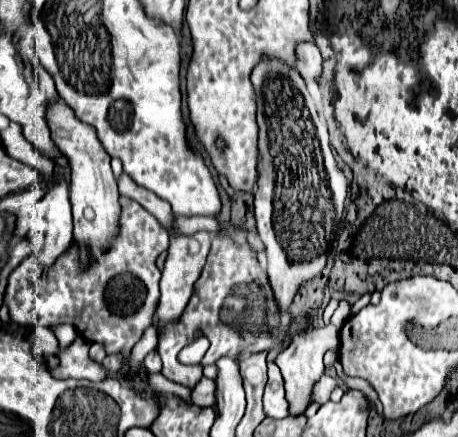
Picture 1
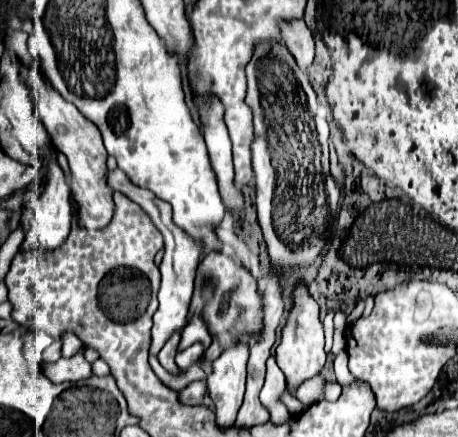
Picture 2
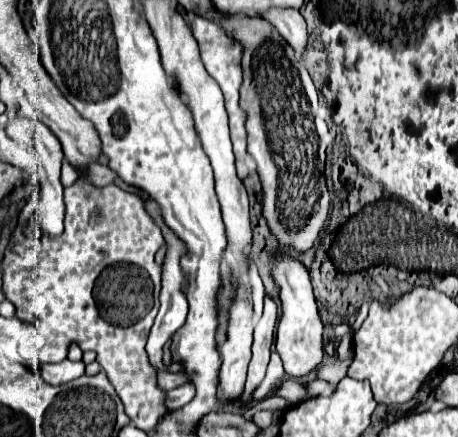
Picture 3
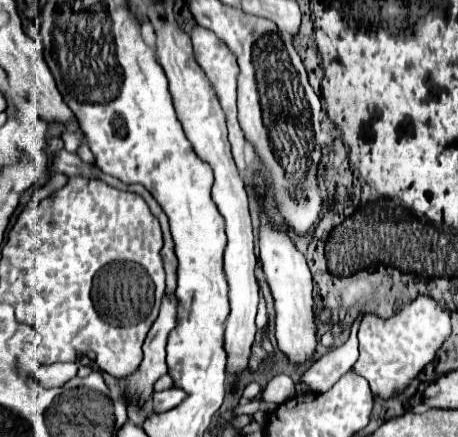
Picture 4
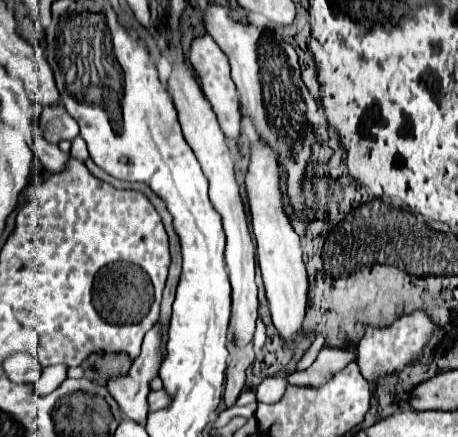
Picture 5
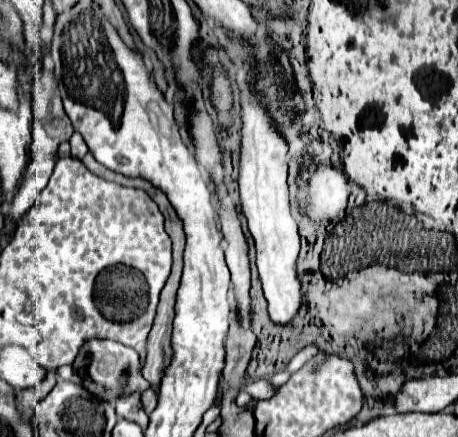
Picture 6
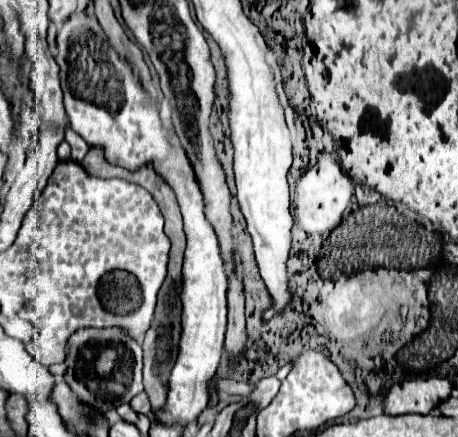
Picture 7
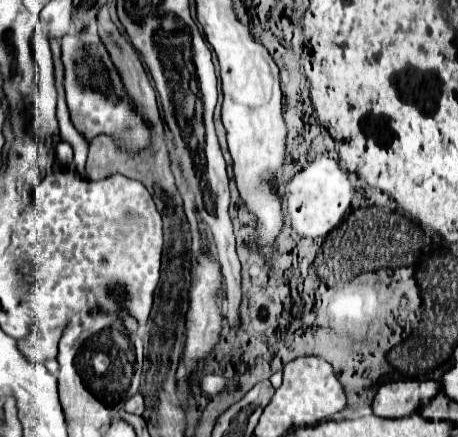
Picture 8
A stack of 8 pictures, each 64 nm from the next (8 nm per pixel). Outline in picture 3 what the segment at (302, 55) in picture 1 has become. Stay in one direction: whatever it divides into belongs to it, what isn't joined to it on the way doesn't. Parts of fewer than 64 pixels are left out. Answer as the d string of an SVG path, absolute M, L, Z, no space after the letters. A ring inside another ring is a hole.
M268 8L262 14L262 18L272 22L284 36L284 40L296 50L296 54L302 56L308 44L308 32L306 32L306 22L296 8Z

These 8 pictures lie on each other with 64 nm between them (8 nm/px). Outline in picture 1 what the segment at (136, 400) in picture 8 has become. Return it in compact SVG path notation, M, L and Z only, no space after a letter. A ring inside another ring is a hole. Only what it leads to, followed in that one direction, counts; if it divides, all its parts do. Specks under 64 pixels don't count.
M202 378L192 390L190 390L190 404L196 406L214 406L214 382L210 378Z

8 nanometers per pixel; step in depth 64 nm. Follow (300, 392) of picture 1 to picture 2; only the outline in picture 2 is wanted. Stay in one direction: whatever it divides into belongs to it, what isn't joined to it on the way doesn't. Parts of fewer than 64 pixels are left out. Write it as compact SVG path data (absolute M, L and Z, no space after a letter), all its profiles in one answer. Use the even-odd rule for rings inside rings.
M298 282L292 290L292 308L286 318L286 324L280 330L280 344L276 346L276 360L282 372L286 374L288 390L294 390L304 380L316 376L326 362L324 330L322 330L322 322L318 316L318 304L308 292L308 286L304 282Z

